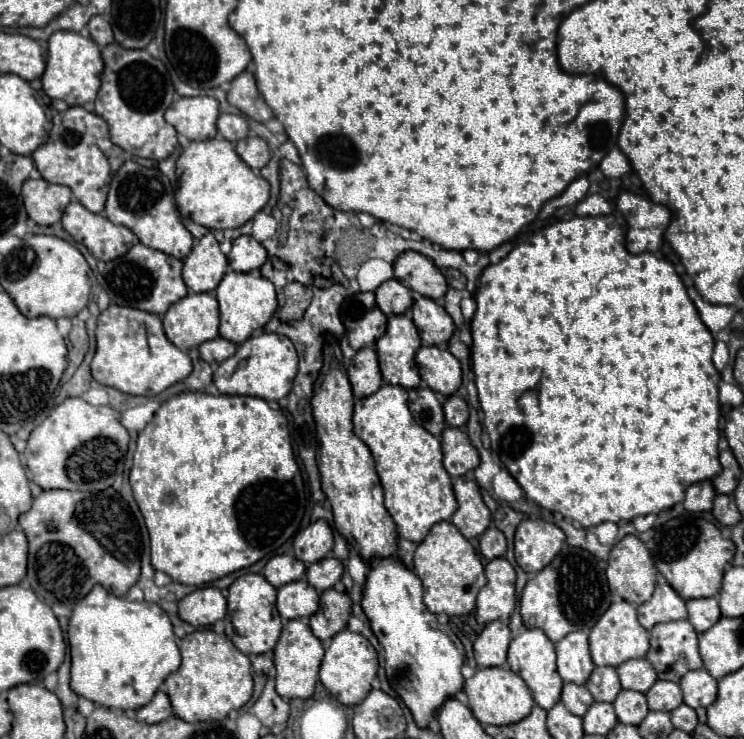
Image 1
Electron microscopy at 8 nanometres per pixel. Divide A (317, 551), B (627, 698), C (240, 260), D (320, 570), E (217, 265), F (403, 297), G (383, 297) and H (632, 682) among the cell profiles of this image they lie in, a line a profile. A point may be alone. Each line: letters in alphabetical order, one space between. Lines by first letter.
A
B
C
D
E
F G
H

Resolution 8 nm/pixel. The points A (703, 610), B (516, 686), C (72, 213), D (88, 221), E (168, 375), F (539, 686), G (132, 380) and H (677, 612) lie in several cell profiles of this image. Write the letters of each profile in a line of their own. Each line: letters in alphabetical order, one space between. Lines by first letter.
A
B
C D
E G
F
H

